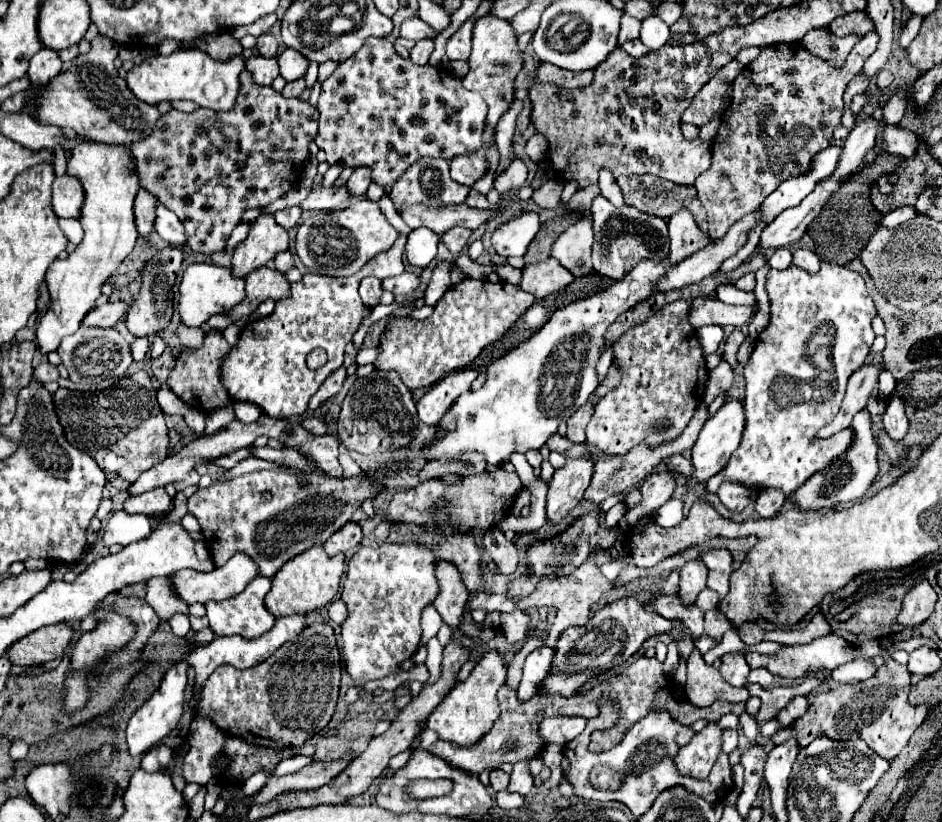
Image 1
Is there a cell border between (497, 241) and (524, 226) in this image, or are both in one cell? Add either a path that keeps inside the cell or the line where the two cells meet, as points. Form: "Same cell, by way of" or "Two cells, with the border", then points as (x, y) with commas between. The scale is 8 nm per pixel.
Same cell, by way of (509, 230)

